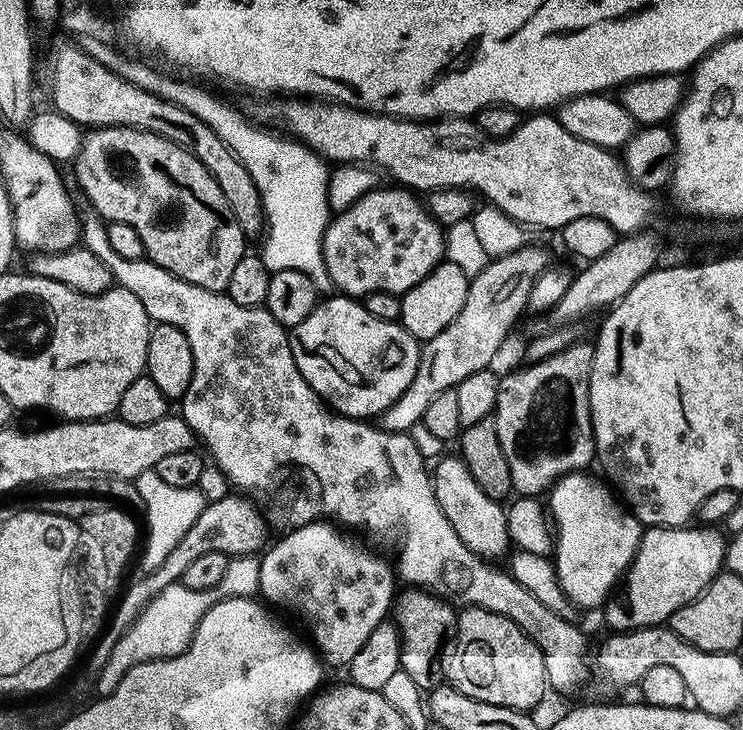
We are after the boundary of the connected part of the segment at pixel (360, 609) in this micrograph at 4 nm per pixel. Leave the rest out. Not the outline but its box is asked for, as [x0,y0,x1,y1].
[259,522,394,666]

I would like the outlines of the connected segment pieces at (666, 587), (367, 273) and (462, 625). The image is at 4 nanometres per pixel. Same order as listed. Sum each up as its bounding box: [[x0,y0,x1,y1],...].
[[603,526,726,633],[324,186,445,298],[444,607,546,712]]

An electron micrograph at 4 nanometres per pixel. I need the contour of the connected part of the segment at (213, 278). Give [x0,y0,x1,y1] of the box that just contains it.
[74,128,246,293]

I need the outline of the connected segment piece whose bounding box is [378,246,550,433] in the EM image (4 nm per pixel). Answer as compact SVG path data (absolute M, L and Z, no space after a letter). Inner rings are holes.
M531 246L489 259L487 266L477 276L471 277L466 306L462 306L458 318L454 318L446 330L434 334L434 338L423 341L418 370L410 386L386 411L380 413L379 427L388 432L411 433L412 427L423 421L426 409L437 394L442 394L442 390L456 389L462 378L470 378L470 374L489 367L493 363L491 360L499 354L508 331L515 326L516 319L525 315L530 290L549 264L547 254Z

